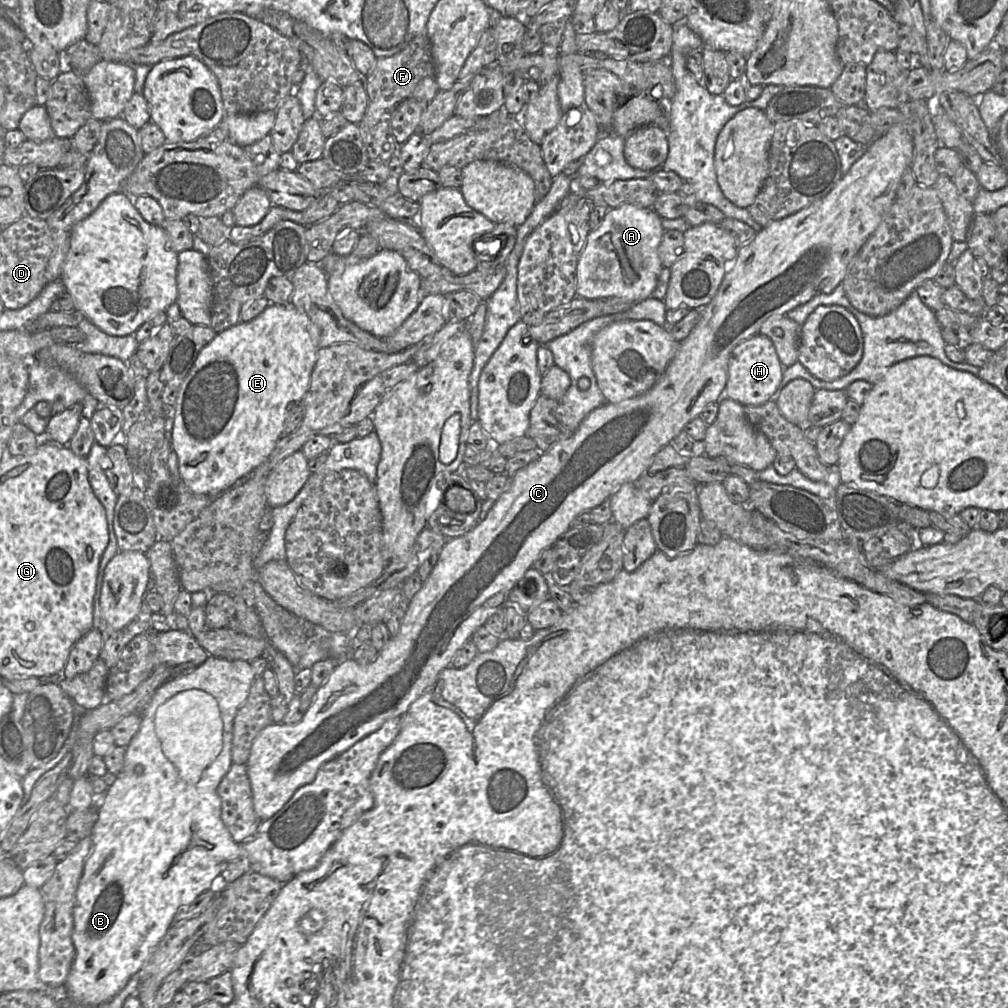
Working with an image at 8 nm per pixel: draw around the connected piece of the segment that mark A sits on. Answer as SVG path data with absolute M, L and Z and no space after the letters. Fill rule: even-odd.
M622 204L608 210L603 222L587 236L576 269L576 297L589 300L617 297L632 304L652 296L663 268L659 245L665 229L662 217L653 208Z

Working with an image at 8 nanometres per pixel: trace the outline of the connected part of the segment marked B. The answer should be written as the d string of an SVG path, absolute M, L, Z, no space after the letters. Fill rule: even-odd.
M209 656L193 672L164 682L154 693L141 712L142 720L138 732L125 748L124 766L115 782L108 788L104 797L96 797L95 807L98 819L92 829L92 845L84 864L84 871L76 891L73 910L74 927L72 940L75 957L65 981L69 998L76 1004L97 1006L111 1000L128 983L129 979L146 964L159 942L172 926L177 913L188 907L201 893L219 885L219 875L235 860L246 859L241 844L236 843L221 818L221 800L217 789L222 778L232 765L233 724L239 708L248 697L251 685L257 675L250 662L226 660Z

